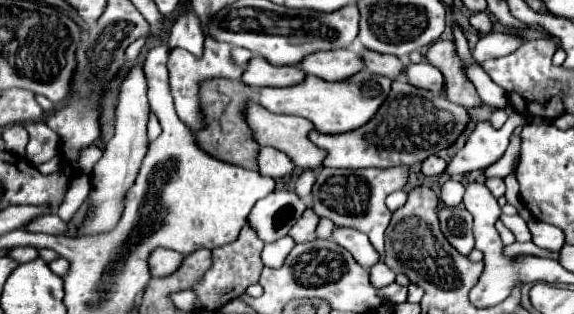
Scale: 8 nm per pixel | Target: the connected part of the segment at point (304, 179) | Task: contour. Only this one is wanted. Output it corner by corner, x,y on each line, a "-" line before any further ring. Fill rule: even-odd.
304,170
295,181
295,191
299,193
299,197
309,197
312,187
315,183
315,174
313,170

